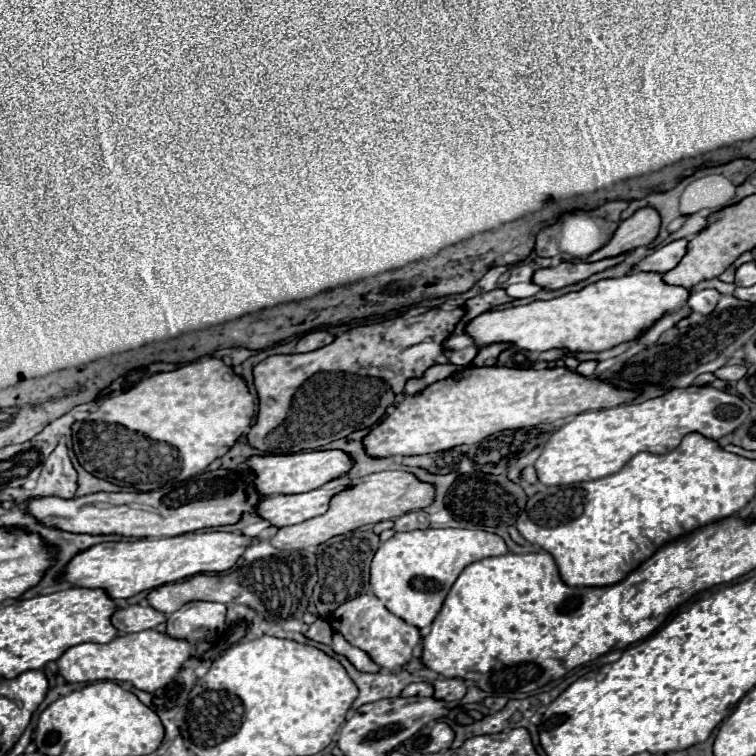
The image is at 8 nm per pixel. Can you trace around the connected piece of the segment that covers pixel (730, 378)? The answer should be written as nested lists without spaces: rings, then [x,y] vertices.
[[[736,364],[736,366],[722,366],[722,368],[718,368],[716,372],[714,372],[714,376],[716,378],[720,378],[720,380],[726,380],[726,382],[736,382],[736,380],[740,380],[742,376],[746,374],[746,366],[744,364]]]

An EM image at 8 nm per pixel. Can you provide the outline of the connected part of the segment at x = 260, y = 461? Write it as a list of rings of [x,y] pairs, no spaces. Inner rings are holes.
[[[324,450],[324,452],[252,456],[246,460],[246,466],[254,474],[258,494],[260,496],[274,496],[274,494],[300,494],[300,492],[310,492],[314,488],[320,488],[326,482],[348,472],[352,466],[352,460],[348,458],[348,454],[344,454],[340,450]]]

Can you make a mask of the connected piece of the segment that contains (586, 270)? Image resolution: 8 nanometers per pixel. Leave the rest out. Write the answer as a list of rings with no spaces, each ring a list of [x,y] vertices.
[[[624,252],[620,256],[612,256],[612,258],[604,258],[598,262],[560,262],[554,268],[540,268],[534,272],[534,282],[546,290],[558,290],[570,284],[576,284],[580,280],[586,280],[588,276],[602,272],[606,268],[616,266],[618,262],[622,262],[630,252]]]

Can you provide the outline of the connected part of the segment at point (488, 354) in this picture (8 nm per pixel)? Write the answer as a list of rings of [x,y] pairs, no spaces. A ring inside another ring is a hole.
[[[492,344],[492,346],[480,348],[476,358],[472,360],[472,366],[494,366],[502,350],[506,350],[506,344]]]

